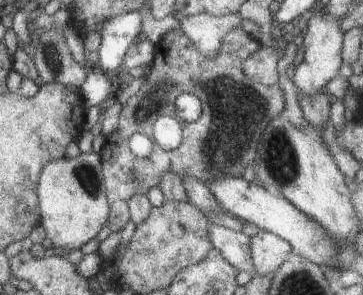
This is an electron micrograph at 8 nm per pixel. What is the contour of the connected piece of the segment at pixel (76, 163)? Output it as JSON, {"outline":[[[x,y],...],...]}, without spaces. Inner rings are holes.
{"outline":[[[94,152],[82,153],[78,157],[65,158],[50,162],[44,166],[37,183],[39,203],[39,225],[53,248],[80,249],[107,224],[109,205],[102,181],[101,158]]]}

